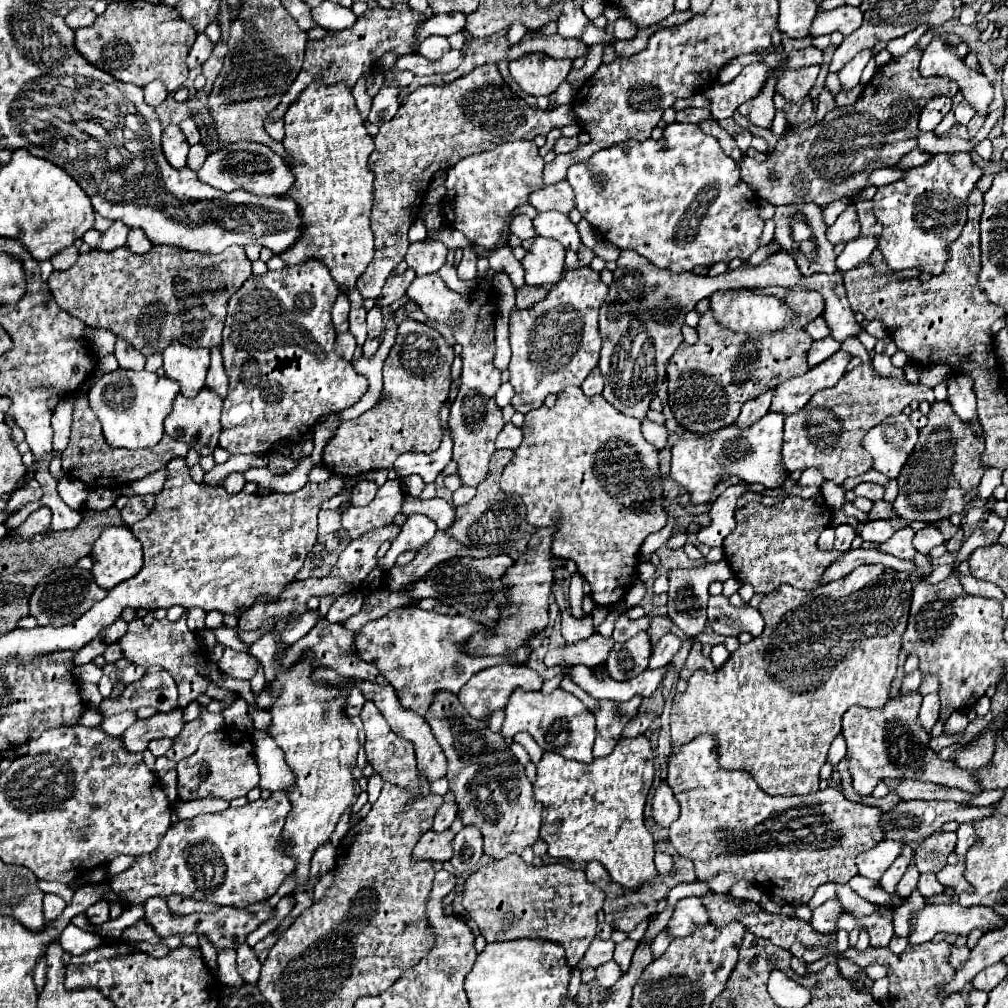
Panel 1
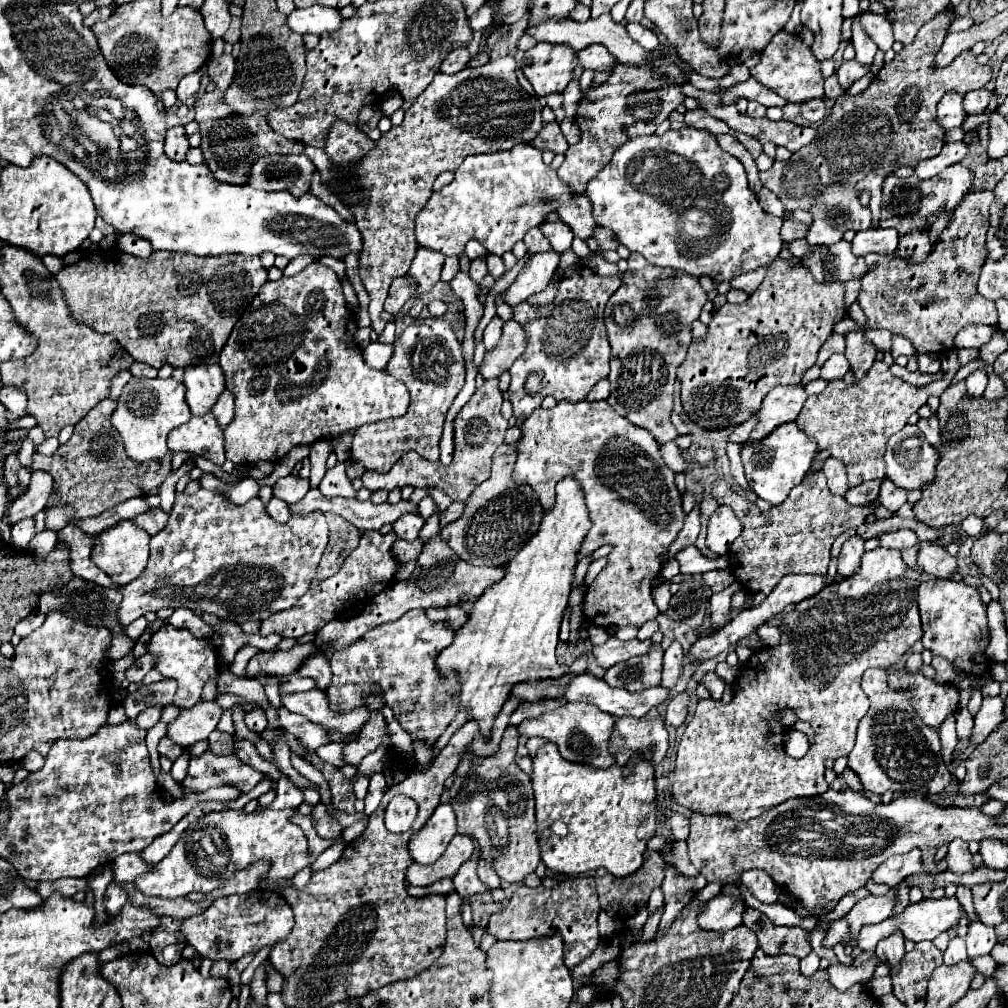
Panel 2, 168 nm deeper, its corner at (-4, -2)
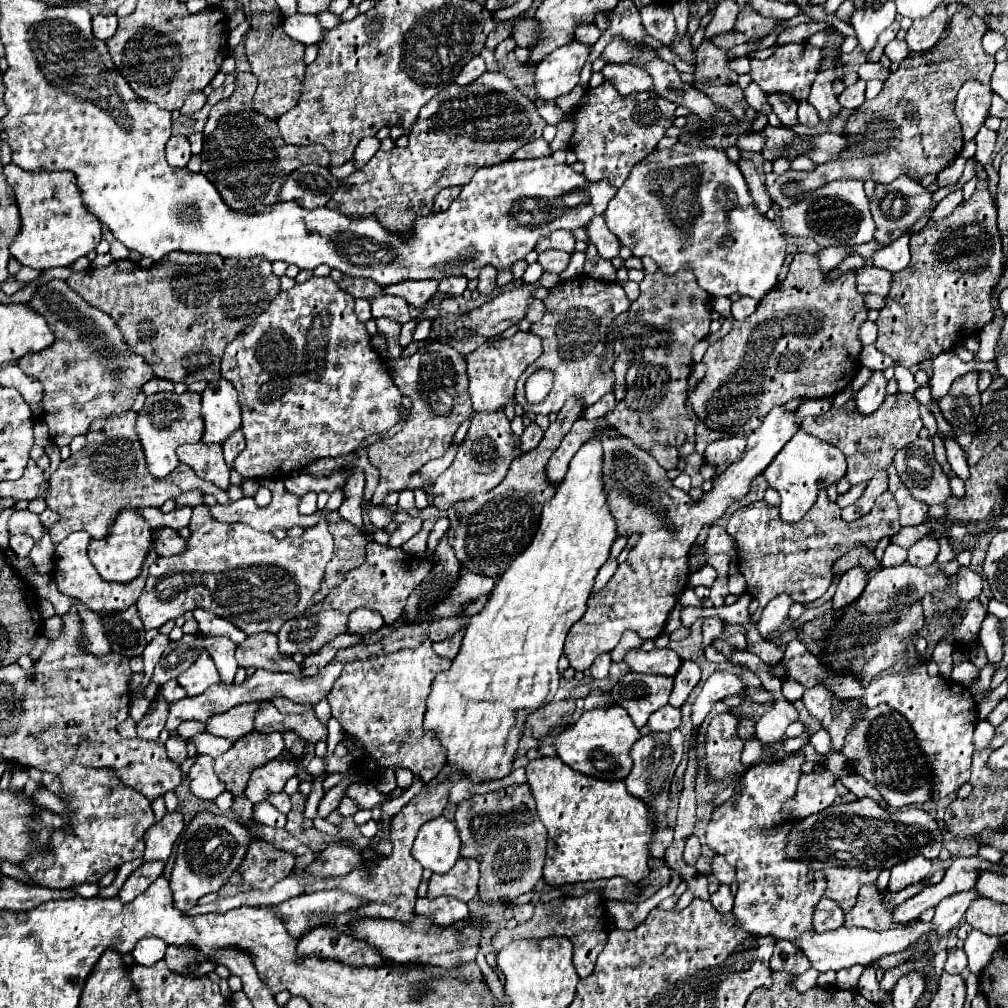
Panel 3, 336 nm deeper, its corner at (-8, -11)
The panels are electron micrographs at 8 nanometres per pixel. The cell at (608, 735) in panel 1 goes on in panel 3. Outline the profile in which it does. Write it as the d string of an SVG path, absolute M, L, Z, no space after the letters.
M679 729L669 733L649 733L641 737L635 743L635 747L631 747L631 757L633 757L633 769L631 769L631 775L625 779L625 785L633 797L639 797L643 803L647 803L647 807L651 807L651 813L655 819L655 837L651 839L649 851L651 851L651 857L663 858L666 849L673 842L673 831L667 830L669 829L669 823L667 823L669 785L683 757L683 735Z

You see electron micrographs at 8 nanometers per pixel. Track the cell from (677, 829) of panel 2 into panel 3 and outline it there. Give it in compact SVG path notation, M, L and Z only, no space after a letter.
M693 835L687 839L687 845L685 845L685 863L695 865L699 855L701 855L701 845L699 845L699 839Z

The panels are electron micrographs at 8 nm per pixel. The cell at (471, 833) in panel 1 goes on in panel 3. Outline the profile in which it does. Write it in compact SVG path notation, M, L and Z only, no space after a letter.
M533 903L515 905L515 907L513 907L513 913L515 913L517 923L527 923L527 921L533 917L533 909L535 909L535 905L533 905Z

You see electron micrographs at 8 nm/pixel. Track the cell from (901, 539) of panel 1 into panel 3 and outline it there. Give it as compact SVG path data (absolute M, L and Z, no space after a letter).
M961 567L961 571L957 573L955 591L963 601L975 601L981 597L983 577L979 573L973 573L969 567Z

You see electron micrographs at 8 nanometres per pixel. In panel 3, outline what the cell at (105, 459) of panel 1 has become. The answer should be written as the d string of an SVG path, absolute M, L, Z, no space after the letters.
M127 411L127 415L97 419L91 423L91 431L87 433L87 447L79 453L73 453L69 459L63 459L51 475L47 507L61 515L59 523L49 529L51 541L55 545L75 531L87 531L91 537L107 535L107 527L123 507L161 507L167 499L175 499L191 489L205 491L209 485L203 483L203 479L199 479L183 463L167 479L153 477L147 471L143 447L135 431L137 417L139 415L135 411Z

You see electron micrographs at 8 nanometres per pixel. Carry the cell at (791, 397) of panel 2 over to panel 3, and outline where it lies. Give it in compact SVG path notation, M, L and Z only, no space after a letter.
M773 407L763 425L747 437L745 453L721 475L717 475L713 489L703 493L701 499L691 499L687 493L673 487L673 483L667 481L663 467L659 467L659 463L655 463L647 451L639 451L639 447L635 447L629 439L607 437L605 431L595 431L597 423L607 423L607 419L601 417L597 421L587 421L581 417L575 421L547 465L549 479L553 483L561 483L569 461L581 449L581 445L591 437L599 437L605 449L603 479L611 503L611 513L619 523L619 533L641 533L639 545L631 549L627 561L619 565L607 587L591 595L587 613L571 627L567 635L563 653L575 671L589 669L597 655L613 651L625 631L639 633L643 641L655 639L663 633L669 613L689 583L689 551L697 541L699 531L705 525L713 525L717 519L721 519L731 505L749 493L751 481L763 473L763 467L767 467L783 449L783 445L795 435L797 427L793 417L793 413L787 413L781 407Z

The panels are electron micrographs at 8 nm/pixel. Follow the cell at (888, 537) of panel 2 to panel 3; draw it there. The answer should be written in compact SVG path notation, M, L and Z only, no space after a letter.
M923 537L909 549L907 561L915 567L927 567L935 563L937 555L939 555L939 541L935 537Z

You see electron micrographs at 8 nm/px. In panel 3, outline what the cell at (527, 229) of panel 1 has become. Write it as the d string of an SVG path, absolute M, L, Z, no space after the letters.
M545 251L539 255L539 263L543 265L545 271L553 271L553 273L563 273L569 265L571 253L567 251Z

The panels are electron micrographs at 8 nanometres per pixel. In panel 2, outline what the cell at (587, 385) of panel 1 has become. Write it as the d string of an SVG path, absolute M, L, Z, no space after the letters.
M603 378L603 380L599 380L593 388L591 388L591 392L587 394L587 400L603 400L603 398L607 398L609 396L609 382L607 382L607 378Z

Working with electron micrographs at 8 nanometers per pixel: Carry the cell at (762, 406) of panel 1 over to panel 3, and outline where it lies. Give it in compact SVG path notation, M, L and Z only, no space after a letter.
M738 435L729 436L709 443L703 457L707 463L725 469L745 451L745 447L746 439L741 439Z

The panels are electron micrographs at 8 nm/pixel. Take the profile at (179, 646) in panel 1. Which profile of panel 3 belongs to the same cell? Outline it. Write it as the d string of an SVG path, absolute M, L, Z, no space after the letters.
M203 653L203 655L199 655L197 663L193 663L183 675L179 675L177 681L181 687L187 689L187 695L201 695L211 685L221 683L221 677L217 673L213 659L207 653Z

